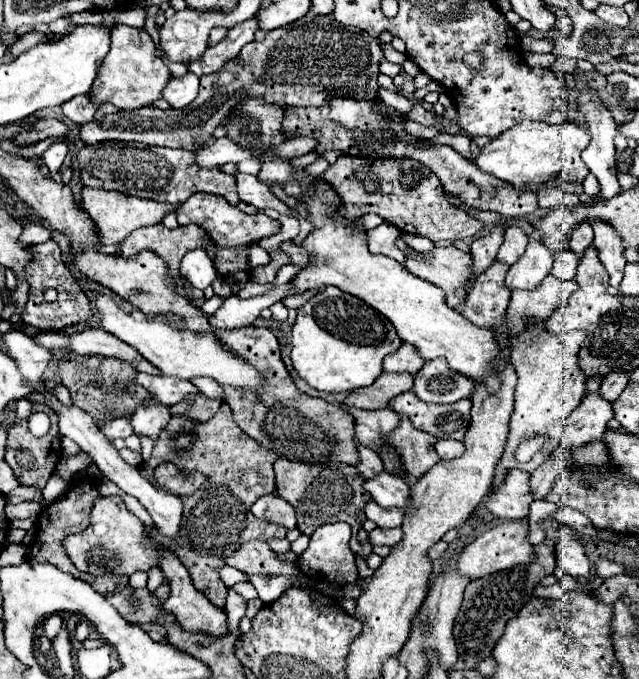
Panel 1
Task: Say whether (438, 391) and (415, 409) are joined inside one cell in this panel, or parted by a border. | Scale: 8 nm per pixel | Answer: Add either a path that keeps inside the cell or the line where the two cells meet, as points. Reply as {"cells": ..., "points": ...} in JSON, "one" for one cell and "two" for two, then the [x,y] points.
{"cells":"two","points":[[412,390],[417,395],[417,398],[419,400],[428,403],[450,404],[453,402],[458,402],[459,400],[465,398],[471,399]]}

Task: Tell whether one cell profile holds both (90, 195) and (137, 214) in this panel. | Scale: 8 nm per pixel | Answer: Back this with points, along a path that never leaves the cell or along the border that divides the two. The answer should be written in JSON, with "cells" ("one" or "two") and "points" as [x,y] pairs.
{"cells":"one","points":[[113,215]]}

